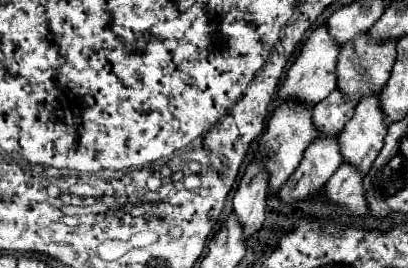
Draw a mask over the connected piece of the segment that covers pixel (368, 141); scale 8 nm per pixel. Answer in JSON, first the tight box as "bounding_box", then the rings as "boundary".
{"bounding_box":[337,95,387,173],"boundary":[[[379,95],[365,97],[337,137],[337,141],[341,141],[343,163],[357,165],[361,173],[367,173],[383,147],[385,135],[387,125],[385,113],[379,107]]]}

